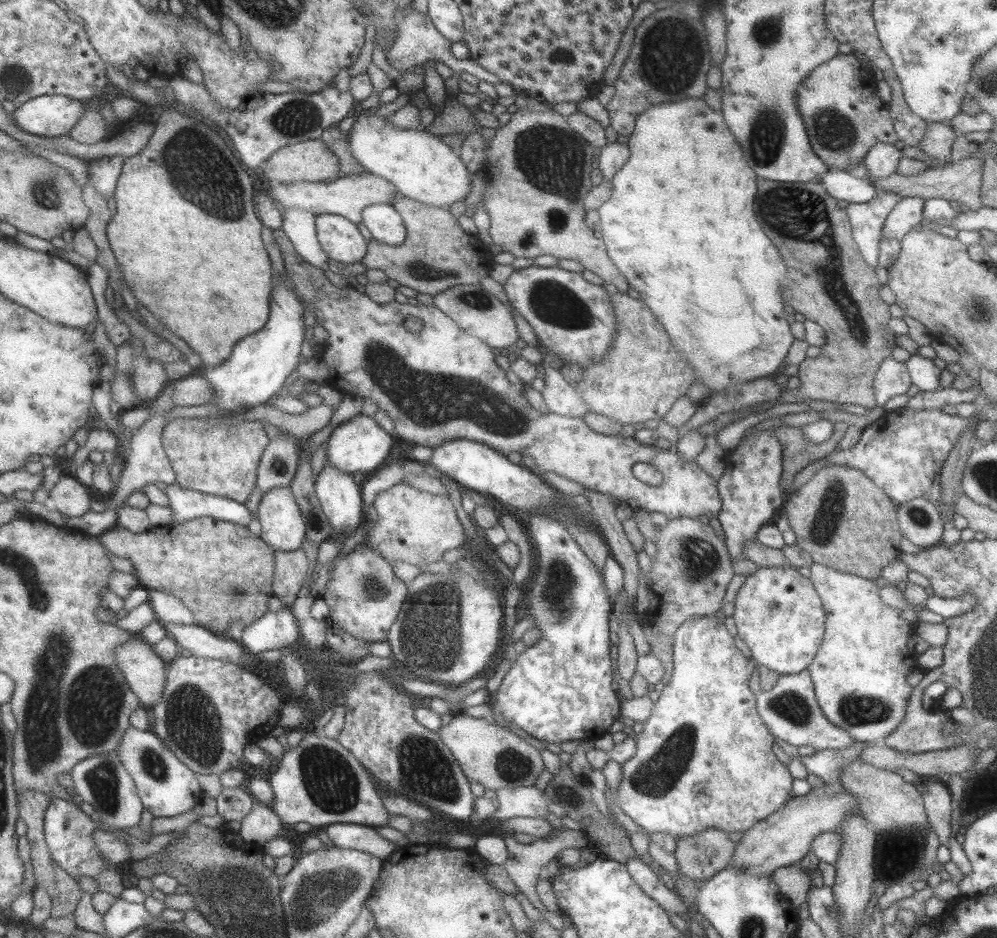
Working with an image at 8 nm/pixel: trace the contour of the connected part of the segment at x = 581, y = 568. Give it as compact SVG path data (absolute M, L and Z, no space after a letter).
M546 510L533 514L535 516L529 518L527 530L531 534L530 541L539 554L539 560L537 574L529 590L529 615L525 618L534 619L535 628L540 630L540 639L517 654L494 693L494 699L487 702L492 706L490 722L501 724L507 730L509 725L506 724L512 724L544 744L559 746L561 742L572 740L576 744L594 742L609 733L609 728L619 718L620 711L620 700L610 686L611 680L616 677L609 658L609 648L613 643L609 640L607 627L607 615L612 612L613 606L610 605L603 586L602 572L583 554L569 535L565 524Z

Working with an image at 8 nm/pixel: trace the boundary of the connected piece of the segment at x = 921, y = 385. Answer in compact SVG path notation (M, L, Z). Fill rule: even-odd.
M913 354L904 362L910 376L910 382L919 389L919 397L941 390L939 386L939 369L931 359Z

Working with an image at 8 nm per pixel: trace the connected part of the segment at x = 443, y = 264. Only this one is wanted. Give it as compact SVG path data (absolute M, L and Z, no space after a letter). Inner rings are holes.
M403 196L392 207L406 228L405 240L398 245L368 240L365 256L360 261L366 270L384 272L387 279L397 281L400 286L431 297L457 284L478 284L489 275L493 265L489 262L488 248L476 235L461 230L449 207L434 207Z

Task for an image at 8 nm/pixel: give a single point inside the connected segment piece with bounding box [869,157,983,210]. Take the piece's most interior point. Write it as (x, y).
(960, 181)

